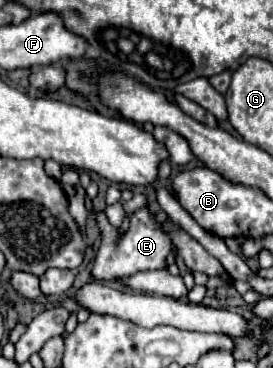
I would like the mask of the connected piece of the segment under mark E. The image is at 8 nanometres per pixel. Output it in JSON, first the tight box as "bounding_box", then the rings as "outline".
{"bounding_box":[92,207,172,281],"outline":[[[142,207],[132,215],[128,233],[118,241],[118,229],[108,223],[104,213],[96,213],[96,221],[98,221],[98,227],[102,231],[102,243],[100,243],[100,249],[98,249],[94,267],[92,267],[92,279],[96,279],[96,281],[118,281],[122,277],[136,275],[138,271],[164,269],[166,257],[172,251],[172,243],[170,243],[168,235],[160,229],[164,219],[166,219],[166,213],[160,211],[160,213],[152,215],[146,207]]]}

